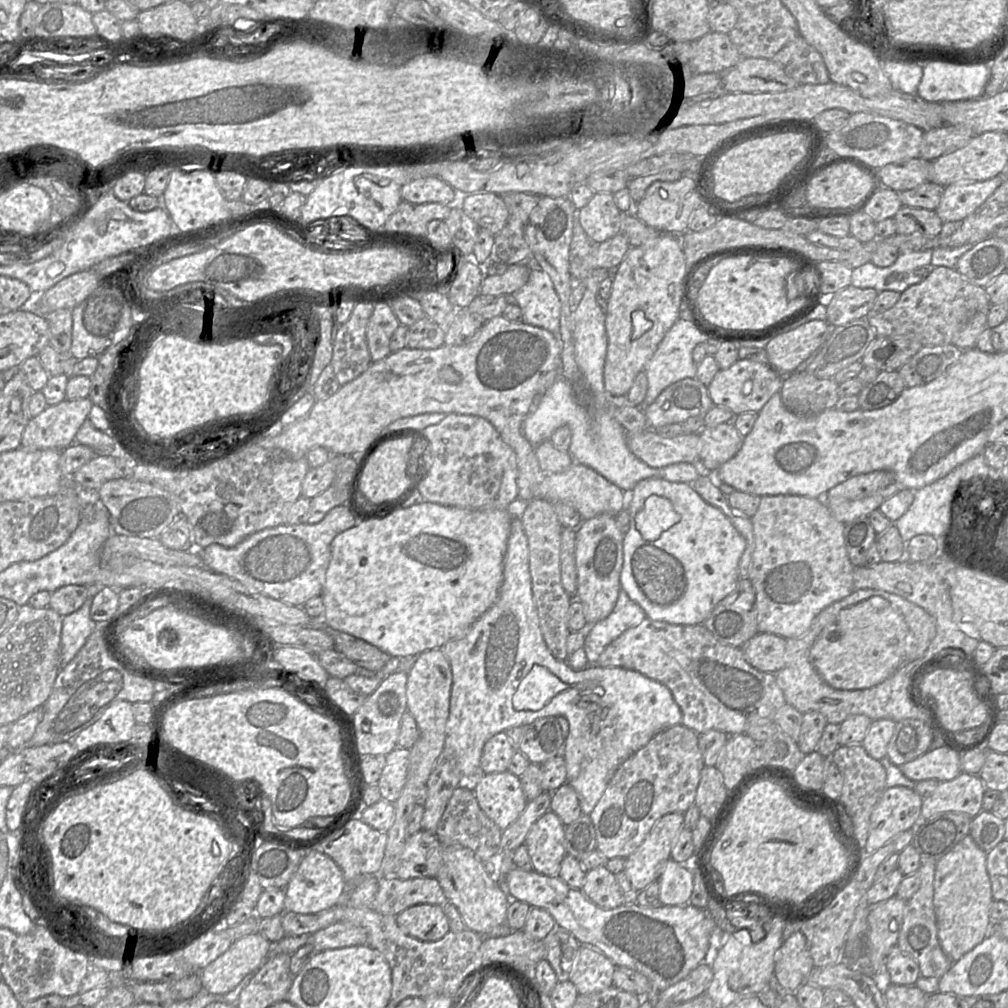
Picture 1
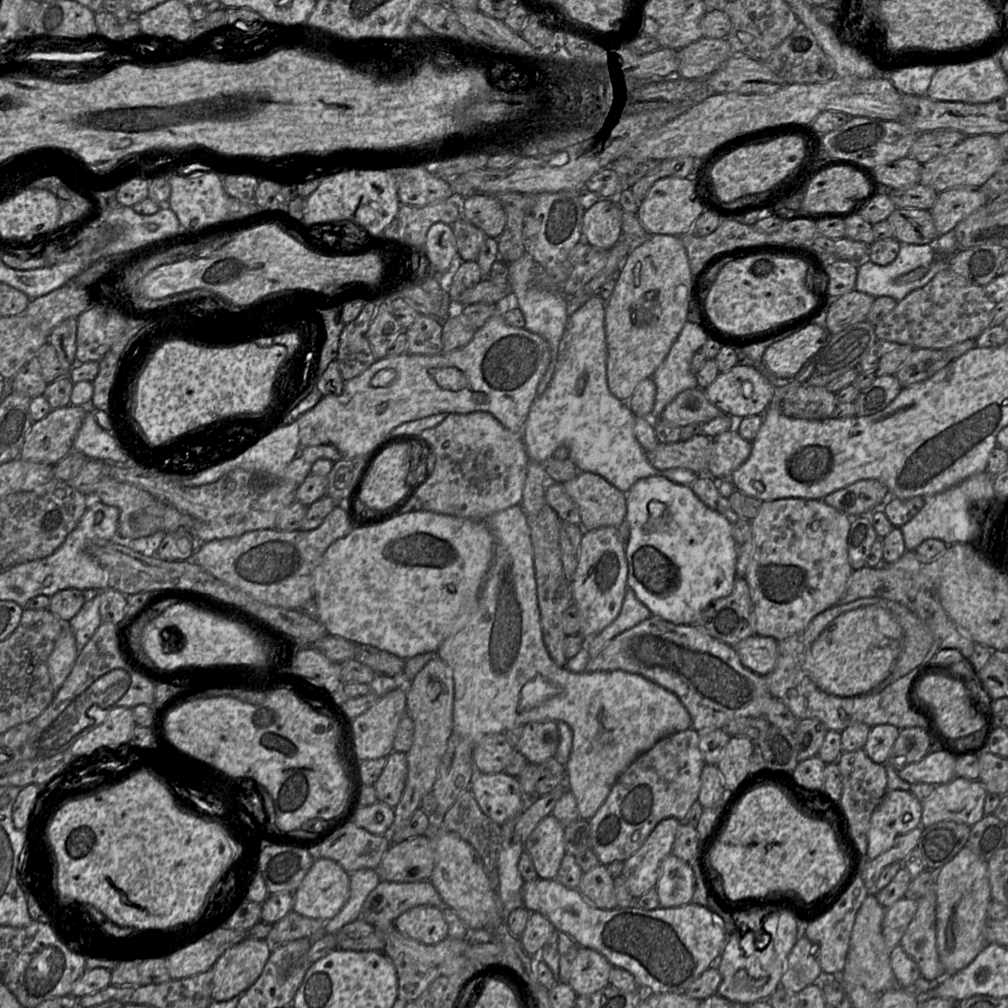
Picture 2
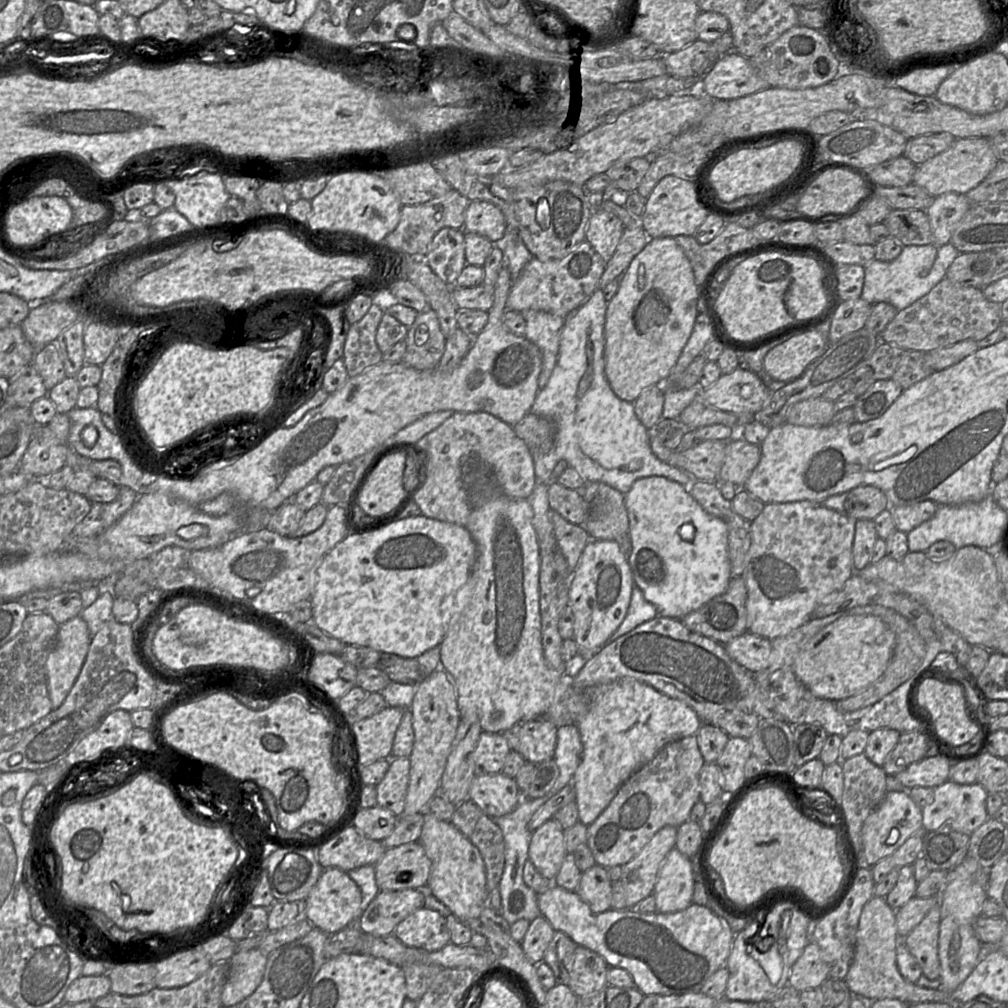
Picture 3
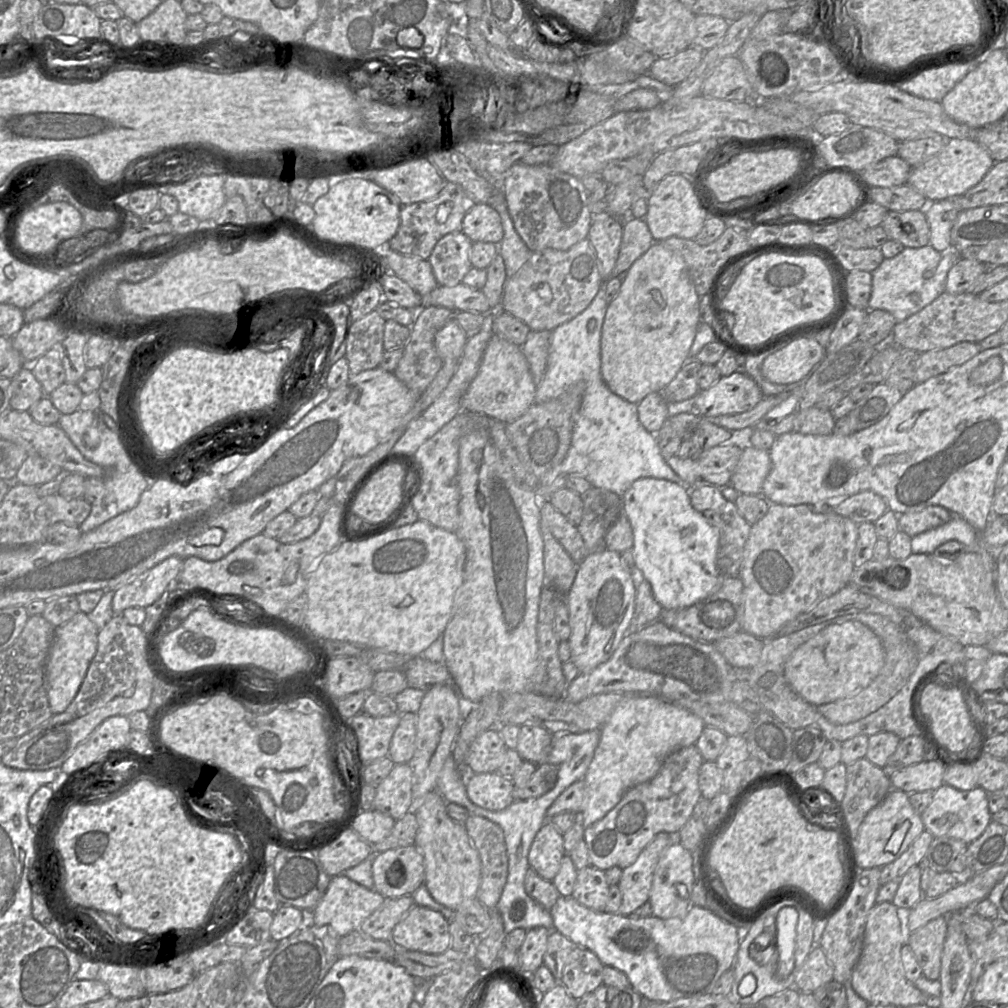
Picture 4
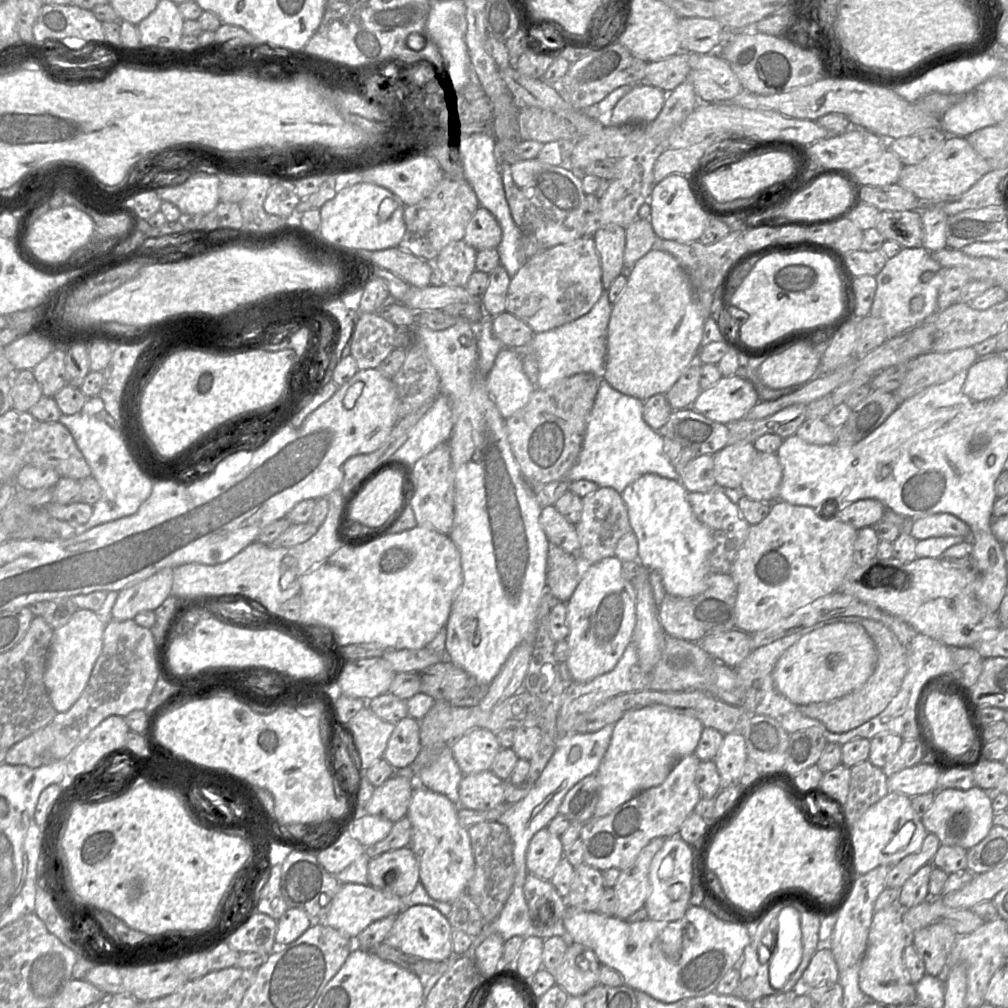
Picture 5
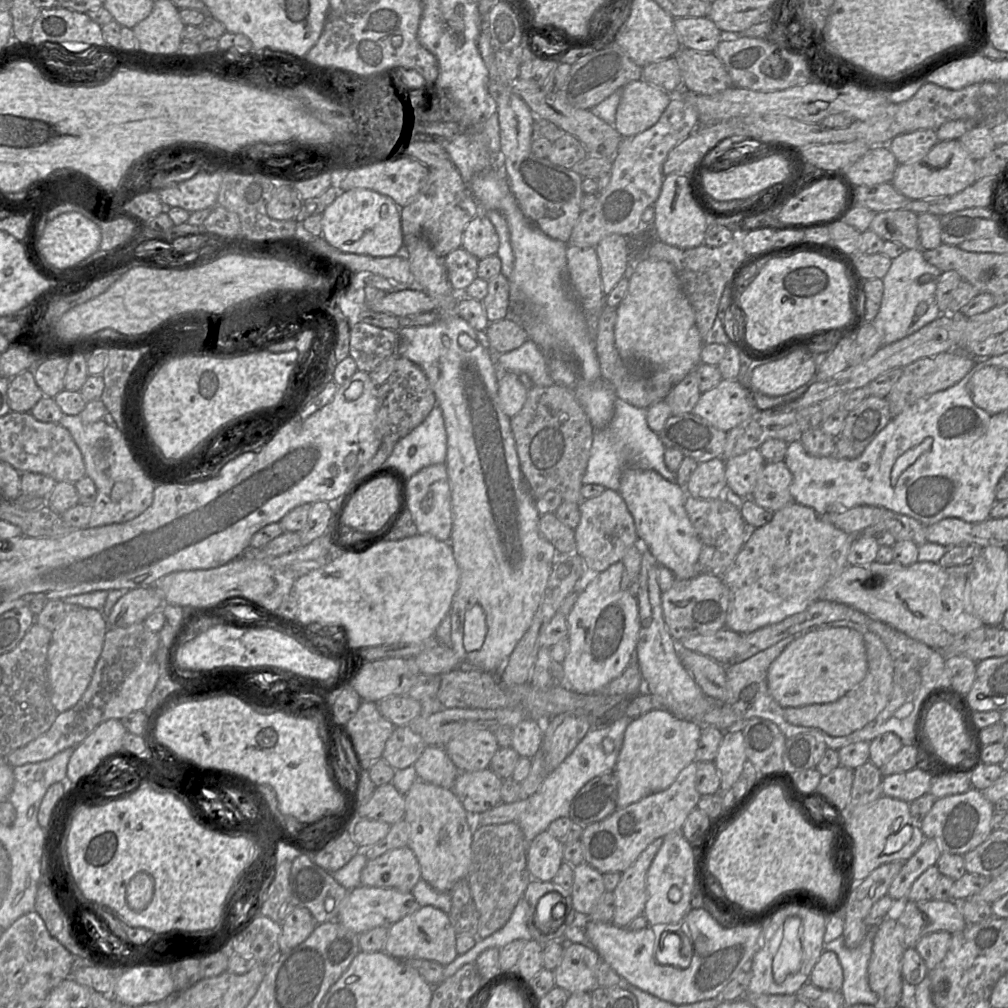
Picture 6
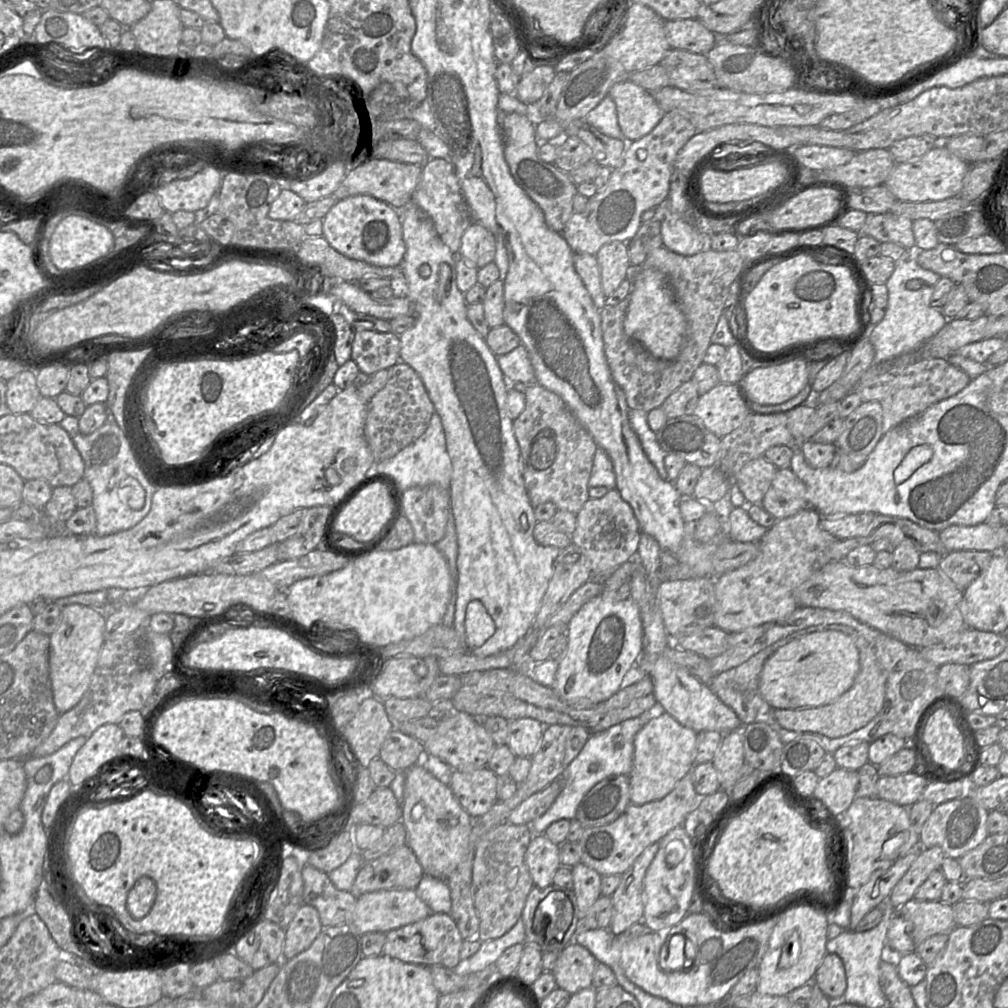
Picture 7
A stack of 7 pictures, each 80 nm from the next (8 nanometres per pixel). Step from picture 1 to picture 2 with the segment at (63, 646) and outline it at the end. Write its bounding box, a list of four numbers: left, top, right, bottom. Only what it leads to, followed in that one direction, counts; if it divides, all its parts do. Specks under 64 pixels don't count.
[68,592,102,654]

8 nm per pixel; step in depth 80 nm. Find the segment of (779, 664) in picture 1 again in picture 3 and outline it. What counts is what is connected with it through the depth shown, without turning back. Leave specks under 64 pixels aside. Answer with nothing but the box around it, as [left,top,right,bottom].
[726,632,771,673]

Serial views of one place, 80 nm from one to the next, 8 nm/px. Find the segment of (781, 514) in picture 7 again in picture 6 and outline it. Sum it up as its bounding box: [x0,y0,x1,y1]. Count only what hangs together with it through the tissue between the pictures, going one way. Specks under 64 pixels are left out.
[751,461,794,513]

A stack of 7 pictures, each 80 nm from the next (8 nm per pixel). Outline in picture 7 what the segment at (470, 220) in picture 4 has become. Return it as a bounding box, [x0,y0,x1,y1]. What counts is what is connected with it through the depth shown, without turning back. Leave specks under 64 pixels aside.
[457,221,495,269]

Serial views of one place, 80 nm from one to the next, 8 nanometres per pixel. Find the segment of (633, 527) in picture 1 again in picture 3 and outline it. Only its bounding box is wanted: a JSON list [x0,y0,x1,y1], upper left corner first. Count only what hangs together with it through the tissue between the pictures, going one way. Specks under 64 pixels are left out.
[625,476,732,619]

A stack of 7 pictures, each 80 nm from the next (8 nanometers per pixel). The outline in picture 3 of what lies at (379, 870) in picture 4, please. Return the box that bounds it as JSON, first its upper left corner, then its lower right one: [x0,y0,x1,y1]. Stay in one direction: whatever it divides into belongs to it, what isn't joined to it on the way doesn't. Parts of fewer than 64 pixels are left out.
[374,841,430,891]

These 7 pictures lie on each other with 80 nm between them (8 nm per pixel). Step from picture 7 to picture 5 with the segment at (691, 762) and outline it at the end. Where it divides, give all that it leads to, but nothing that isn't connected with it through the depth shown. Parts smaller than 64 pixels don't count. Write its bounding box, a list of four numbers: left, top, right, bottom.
[594,705,704,818]

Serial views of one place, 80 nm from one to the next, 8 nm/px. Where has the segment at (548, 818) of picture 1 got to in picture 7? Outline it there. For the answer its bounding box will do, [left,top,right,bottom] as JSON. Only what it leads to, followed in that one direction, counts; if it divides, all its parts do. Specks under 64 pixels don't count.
[525,834,561,888]

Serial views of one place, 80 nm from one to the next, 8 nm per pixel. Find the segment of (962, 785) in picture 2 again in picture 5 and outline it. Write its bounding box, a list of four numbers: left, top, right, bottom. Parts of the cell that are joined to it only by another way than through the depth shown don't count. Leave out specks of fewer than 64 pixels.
[921,785,994,850]

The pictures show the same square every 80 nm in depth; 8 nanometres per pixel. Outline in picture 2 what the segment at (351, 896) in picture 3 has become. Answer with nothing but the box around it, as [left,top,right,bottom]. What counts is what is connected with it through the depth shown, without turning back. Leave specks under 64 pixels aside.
[293,856,350,921]

